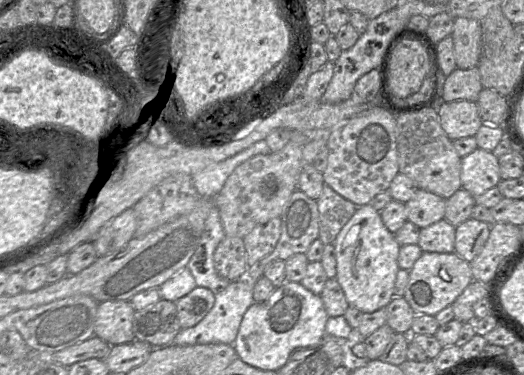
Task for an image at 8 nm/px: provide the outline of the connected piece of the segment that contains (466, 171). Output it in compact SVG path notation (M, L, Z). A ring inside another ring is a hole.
M477 148L461 158L461 187L478 197L502 180L498 157L492 151Z

